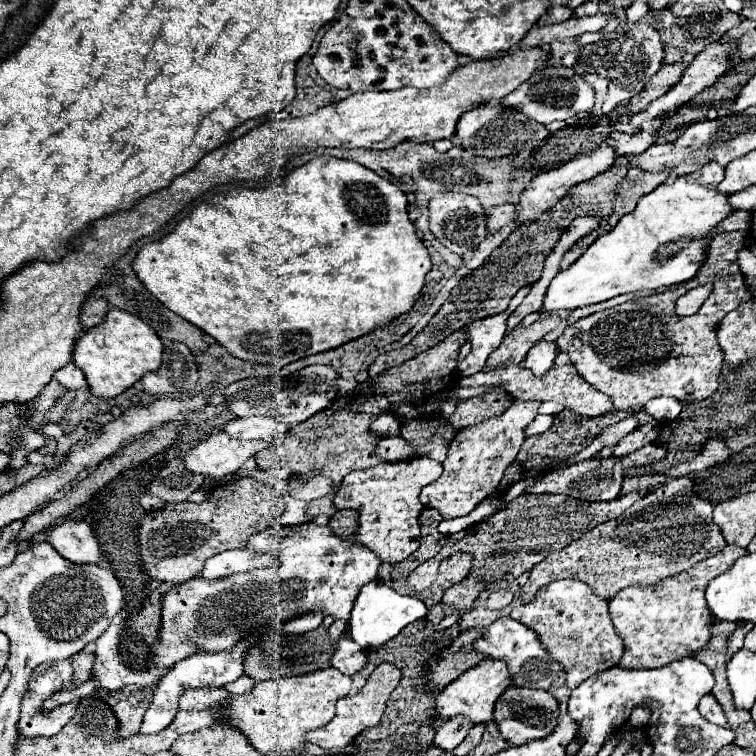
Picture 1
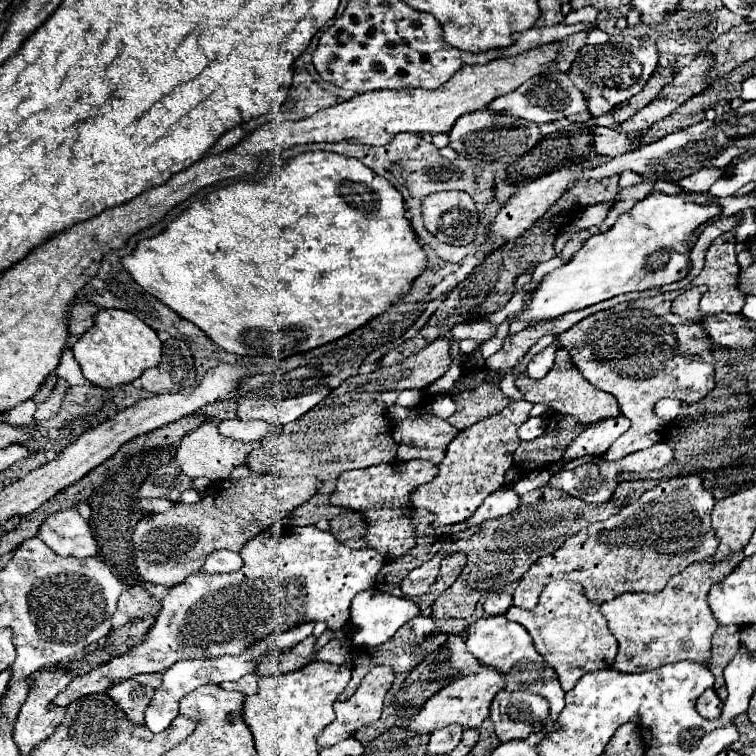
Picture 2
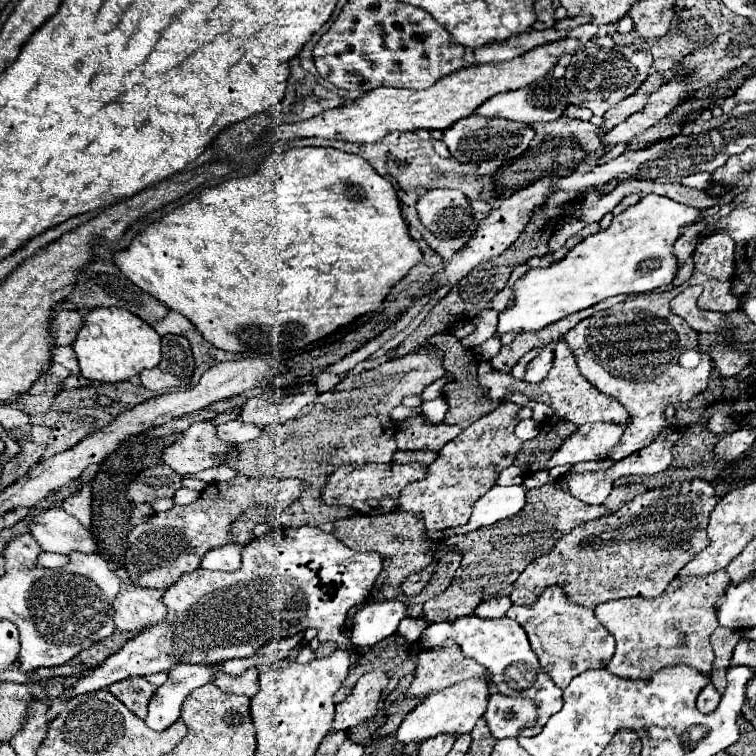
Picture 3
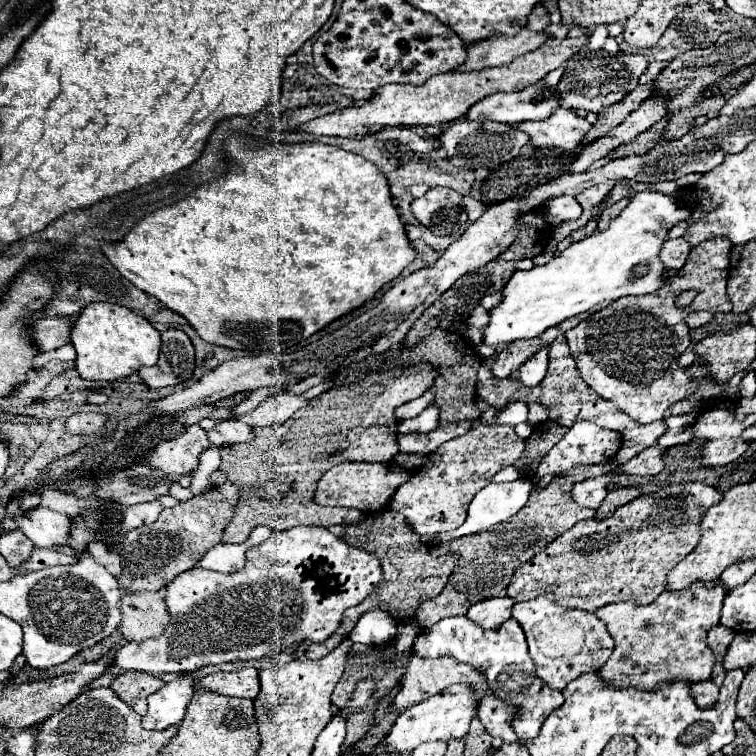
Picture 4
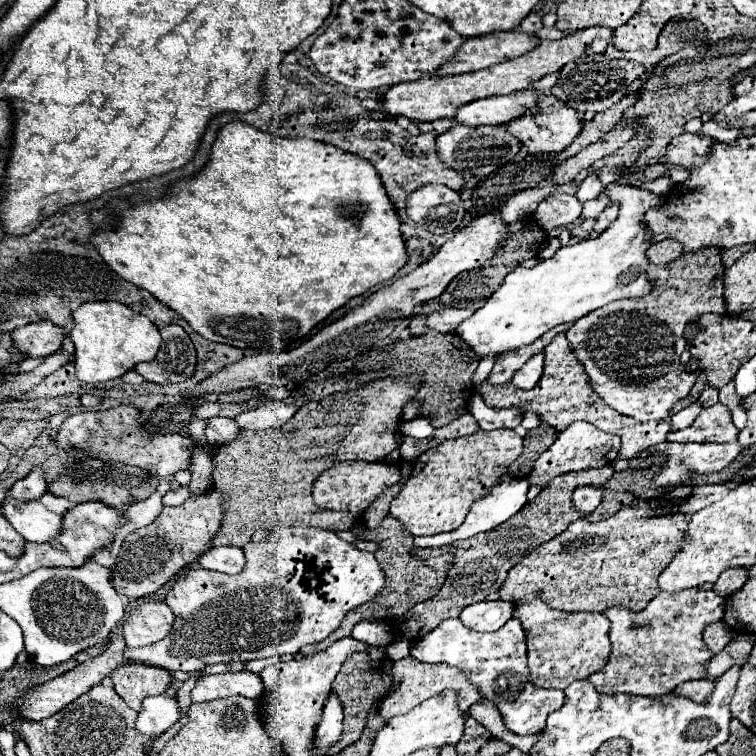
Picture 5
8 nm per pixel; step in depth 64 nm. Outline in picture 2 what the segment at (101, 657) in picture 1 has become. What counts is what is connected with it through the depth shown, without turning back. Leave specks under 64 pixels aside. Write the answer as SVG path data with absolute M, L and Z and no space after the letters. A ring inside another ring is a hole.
M130 586L128 590L122 592L118 600L118 608L114 612L112 624L114 626L124 626L134 620L142 620L148 616L158 616L160 602L144 588L144 586ZM151 673L151 674L140 674L138 676L134 676L133 679L140 684L144 684L146 686L150 686L154 689L160 686L162 683L163 675L160 673Z

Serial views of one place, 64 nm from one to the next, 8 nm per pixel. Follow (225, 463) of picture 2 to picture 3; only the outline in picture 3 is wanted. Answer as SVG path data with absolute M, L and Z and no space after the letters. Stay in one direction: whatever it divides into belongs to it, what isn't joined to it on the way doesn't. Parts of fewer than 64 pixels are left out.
M196 422L186 430L184 438L162 452L162 462L174 472L190 476L222 464L228 452L232 452L232 446L216 438L216 428L210 422Z

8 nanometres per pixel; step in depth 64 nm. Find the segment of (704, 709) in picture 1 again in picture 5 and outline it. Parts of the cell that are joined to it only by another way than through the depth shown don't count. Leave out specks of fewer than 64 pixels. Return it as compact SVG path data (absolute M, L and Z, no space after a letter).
M690 680L674 688L672 694L690 698L692 702L704 702L712 690L712 680Z

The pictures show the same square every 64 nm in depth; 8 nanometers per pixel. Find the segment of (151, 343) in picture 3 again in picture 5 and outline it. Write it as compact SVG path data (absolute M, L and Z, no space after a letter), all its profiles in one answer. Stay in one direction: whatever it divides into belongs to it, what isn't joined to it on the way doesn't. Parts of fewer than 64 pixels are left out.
M110 300L84 302L72 312L72 318L74 328L70 332L70 338L76 346L74 366L78 380L96 384L118 378L130 368L134 368L138 362L152 360L160 348L158 328L144 314L132 310L126 304Z

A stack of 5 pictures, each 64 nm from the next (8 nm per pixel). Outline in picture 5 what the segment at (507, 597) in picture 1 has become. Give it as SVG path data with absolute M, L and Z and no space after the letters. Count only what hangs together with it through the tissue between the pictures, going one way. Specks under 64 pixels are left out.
M484 600L478 604L470 604L460 612L460 620L464 626L476 632L496 632L500 626L512 618L514 606L504 600Z

